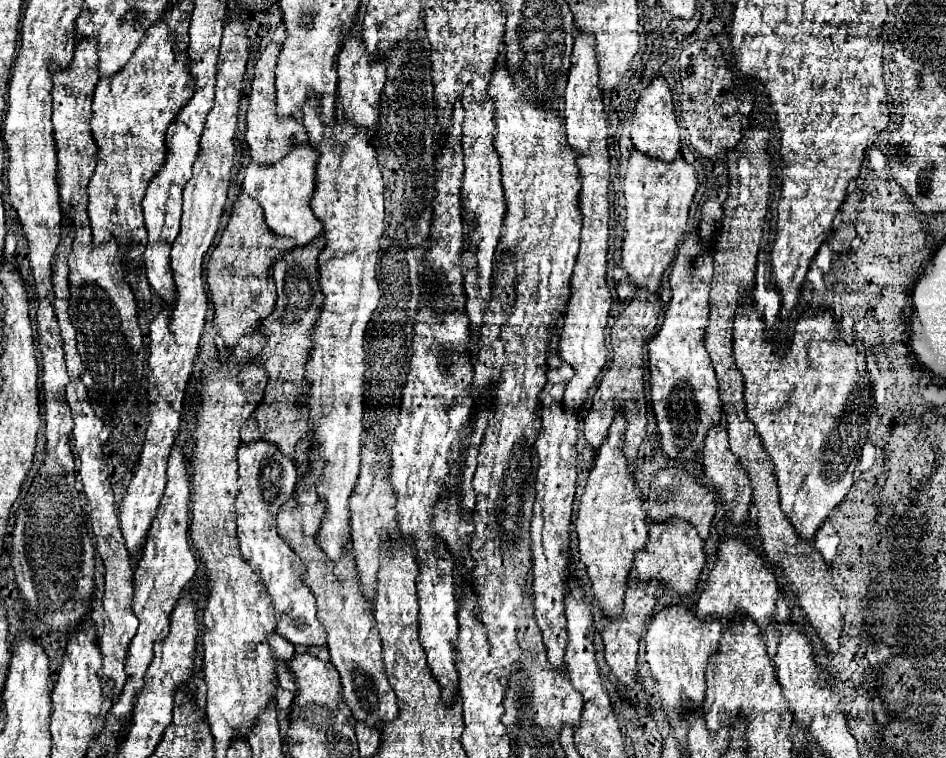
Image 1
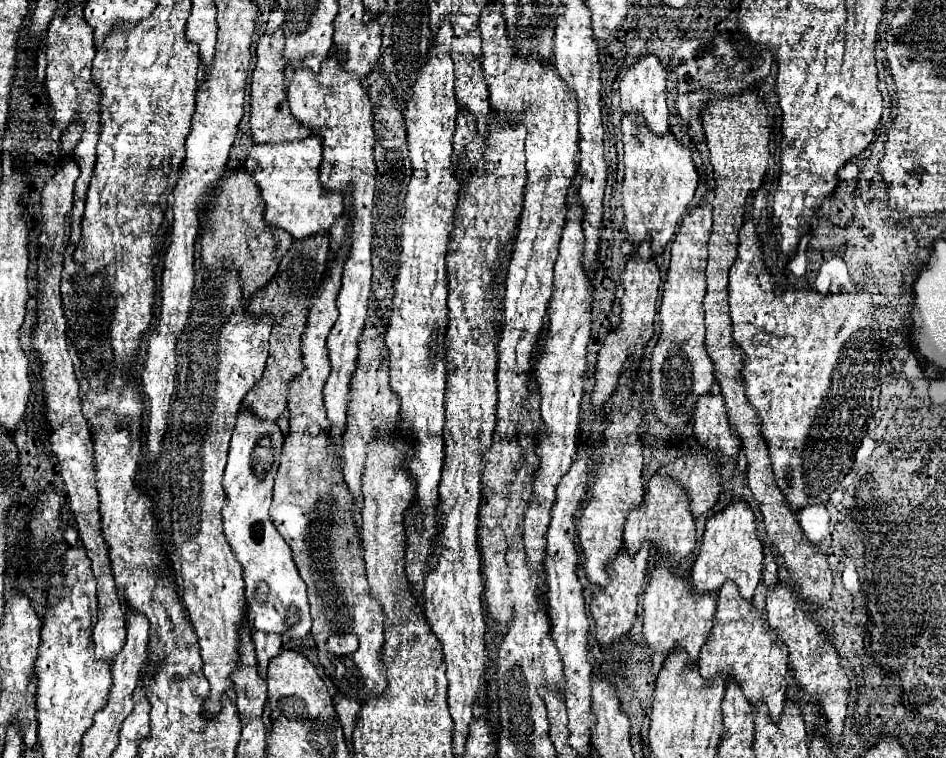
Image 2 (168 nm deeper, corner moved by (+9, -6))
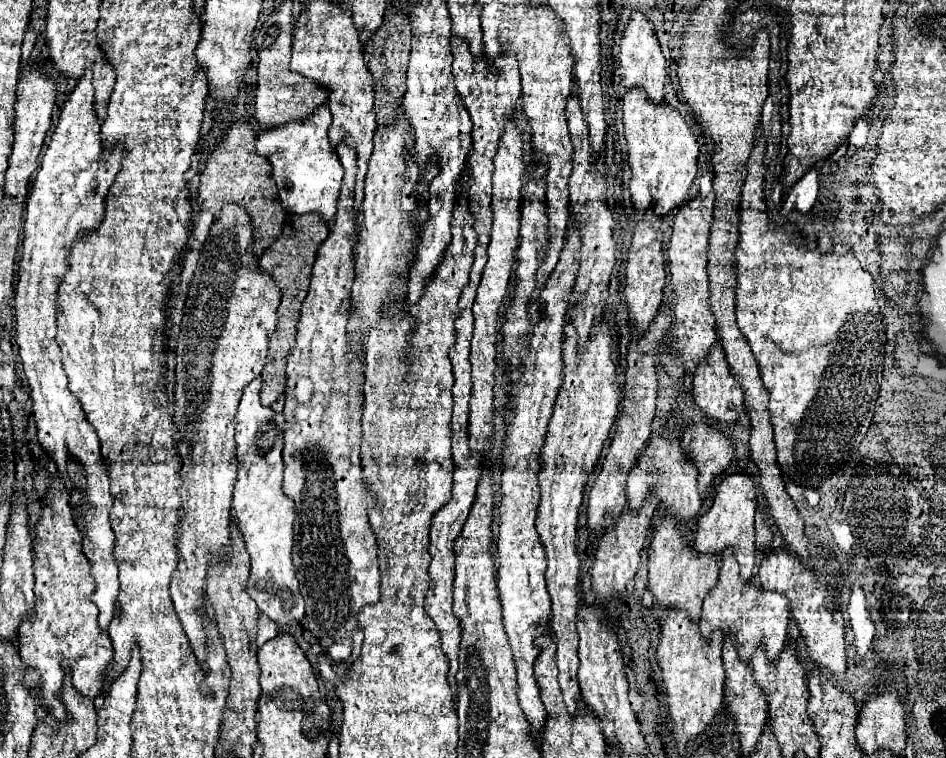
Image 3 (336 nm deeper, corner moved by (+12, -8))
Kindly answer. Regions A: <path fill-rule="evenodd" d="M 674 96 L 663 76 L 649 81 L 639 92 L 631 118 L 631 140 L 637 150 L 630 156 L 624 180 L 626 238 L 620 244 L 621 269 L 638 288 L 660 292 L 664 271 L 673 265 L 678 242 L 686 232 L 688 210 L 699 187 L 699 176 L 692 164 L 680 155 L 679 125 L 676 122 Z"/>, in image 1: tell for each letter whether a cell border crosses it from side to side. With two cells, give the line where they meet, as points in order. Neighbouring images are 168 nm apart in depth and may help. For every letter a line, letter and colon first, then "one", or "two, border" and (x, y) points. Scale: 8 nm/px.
A: two, border (637, 150), (662, 160), (671, 160), (678, 155), (680, 156)

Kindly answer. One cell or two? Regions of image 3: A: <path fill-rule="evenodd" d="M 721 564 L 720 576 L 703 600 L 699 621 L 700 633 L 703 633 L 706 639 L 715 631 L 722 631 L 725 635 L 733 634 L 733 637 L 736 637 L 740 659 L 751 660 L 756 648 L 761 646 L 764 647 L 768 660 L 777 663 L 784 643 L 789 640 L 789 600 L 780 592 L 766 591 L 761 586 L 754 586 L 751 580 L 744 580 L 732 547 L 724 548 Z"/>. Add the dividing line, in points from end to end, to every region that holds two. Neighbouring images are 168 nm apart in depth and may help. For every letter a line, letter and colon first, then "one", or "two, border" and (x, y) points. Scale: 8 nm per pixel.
A: one

